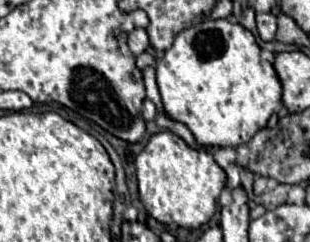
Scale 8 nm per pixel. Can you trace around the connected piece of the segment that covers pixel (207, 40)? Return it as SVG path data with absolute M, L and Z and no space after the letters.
M204 19L198 25L180 31L172 47L158 61L156 79L166 115L184 123L200 145L238 147L248 143L256 131L264 129L270 115L282 106L282 85L272 63L260 59L260 47L256 45L254 35L228 19Z

